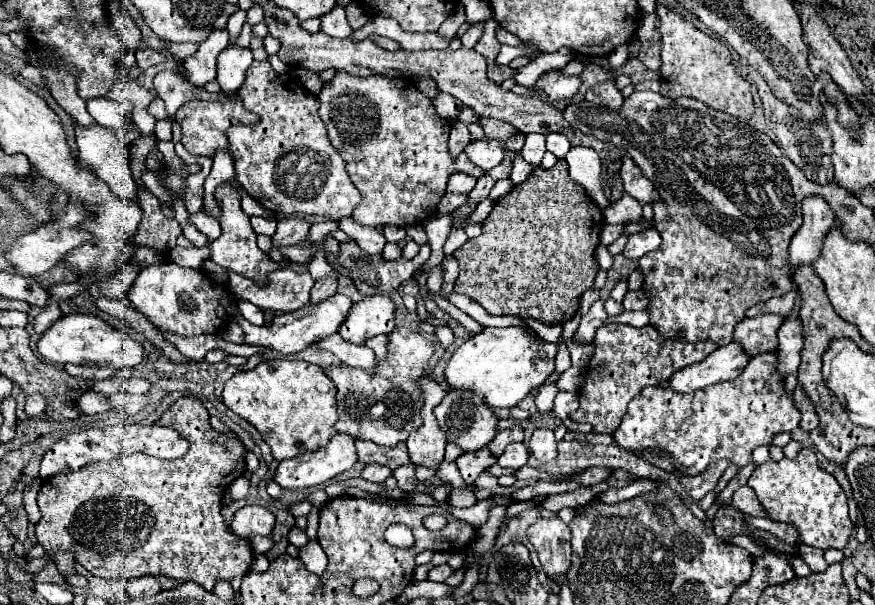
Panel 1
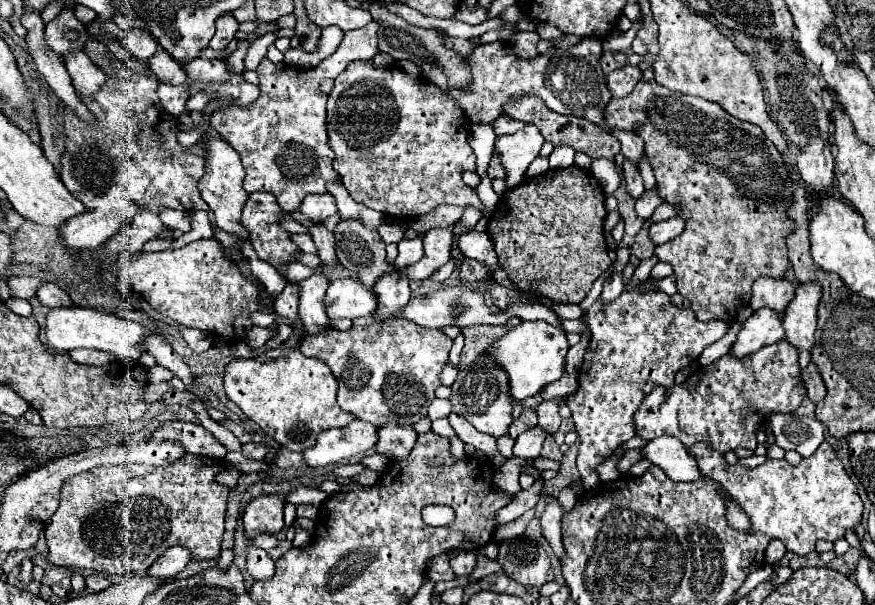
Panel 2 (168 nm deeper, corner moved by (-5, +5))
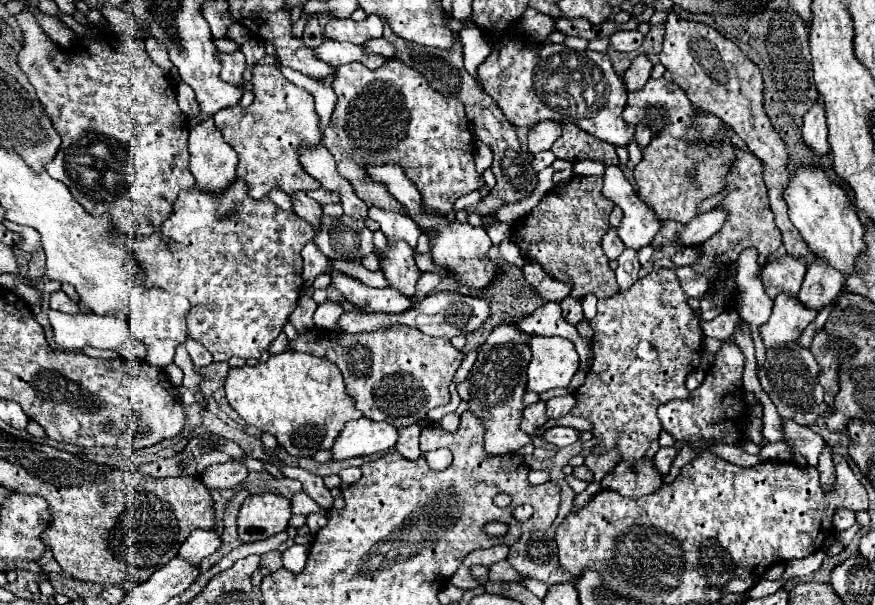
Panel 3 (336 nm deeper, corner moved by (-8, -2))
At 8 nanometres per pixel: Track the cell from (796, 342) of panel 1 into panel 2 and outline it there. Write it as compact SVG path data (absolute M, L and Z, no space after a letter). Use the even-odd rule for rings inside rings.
M801 283L795 291L795 299L785 309L783 329L787 341L799 351L807 351L815 343L817 325L817 305L821 299L821 287L817 283Z

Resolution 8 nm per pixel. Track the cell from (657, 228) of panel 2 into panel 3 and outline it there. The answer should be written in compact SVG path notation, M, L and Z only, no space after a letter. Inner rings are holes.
M712 208L710 212L706 212L706 214L700 214L700 216L696 216L690 224L686 224L684 226L684 230L680 232L680 240L684 242L684 244L692 244L692 246L696 246L696 244L702 244L704 240L708 240L710 236L714 236L722 226L724 226L724 222L726 222L726 216L728 216L728 212L726 212L726 208Z

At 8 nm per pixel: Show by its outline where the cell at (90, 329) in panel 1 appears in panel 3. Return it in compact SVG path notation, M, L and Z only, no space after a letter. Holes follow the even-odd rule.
M48 310L48 316L60 350L72 352L82 350L84 346L114 350L132 338L126 316L120 312L110 312L104 316L92 312L70 316L58 310Z

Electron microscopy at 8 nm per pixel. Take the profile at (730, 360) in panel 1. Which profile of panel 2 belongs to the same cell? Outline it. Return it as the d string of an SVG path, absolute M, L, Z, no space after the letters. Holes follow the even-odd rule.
M759 309L745 321L745 327L739 331L739 337L731 345L729 355L735 359L743 359L751 353L757 353L765 345L781 341L783 337L785 331L781 325L781 317L771 309Z

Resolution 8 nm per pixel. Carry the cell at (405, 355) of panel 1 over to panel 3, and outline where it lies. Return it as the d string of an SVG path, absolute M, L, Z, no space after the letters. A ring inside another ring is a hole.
M288 322L284 326L284 334L288 336L290 350L308 352L312 356L328 358L340 368L346 388L348 388L348 394L354 398L356 408L362 410L366 418L376 420L376 422L386 420L386 422L394 424L396 428L404 428L414 422L422 422L428 410L450 402L448 388L452 384L454 372L458 370L458 366L462 364L462 358L464 358L464 354L460 350L456 350L448 338L426 336L420 330L408 328L404 324L378 328L378 330L364 332L364 334L344 334L344 332L320 330L320 328L312 328L308 332L296 332L296 328Z

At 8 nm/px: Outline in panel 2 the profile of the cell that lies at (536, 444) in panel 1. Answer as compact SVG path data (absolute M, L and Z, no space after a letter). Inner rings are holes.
M555 399L555 401L543 401L543 403L539 405L539 409L537 409L539 427L545 429L547 435L555 435L557 429L559 429L559 423L561 423L557 403L559 403L559 399Z

